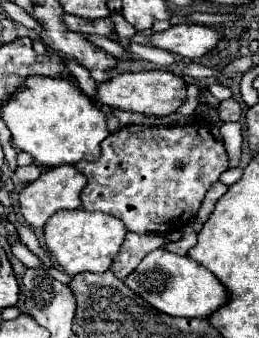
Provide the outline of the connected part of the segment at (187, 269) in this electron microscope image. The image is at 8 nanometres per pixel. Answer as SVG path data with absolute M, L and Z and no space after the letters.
M165 247L147 253L147 257L137 265L137 269L125 279L127 287L141 295L151 307L171 315L171 317L211 317L229 299L225 285L203 265L191 257L181 257Z

